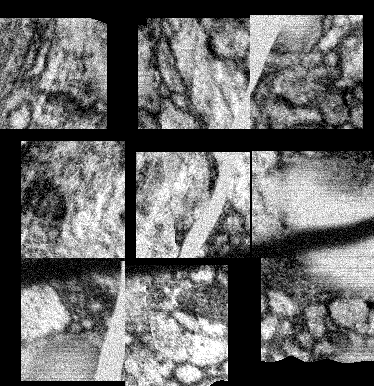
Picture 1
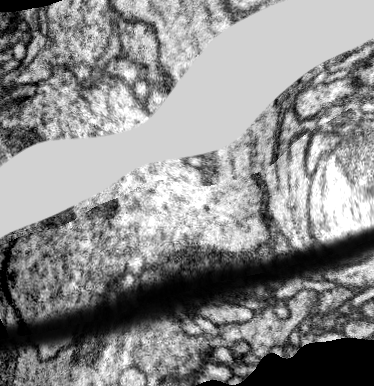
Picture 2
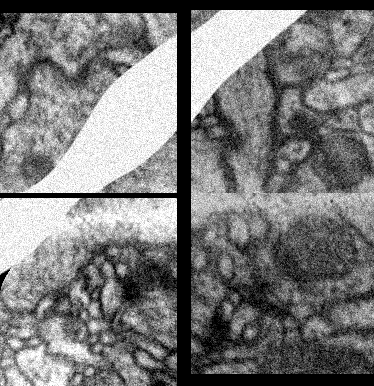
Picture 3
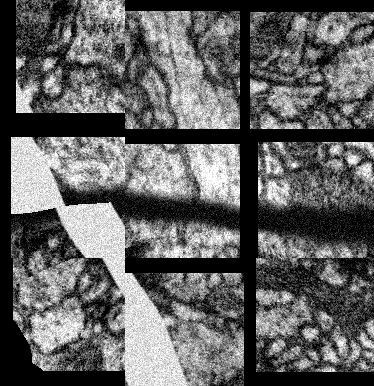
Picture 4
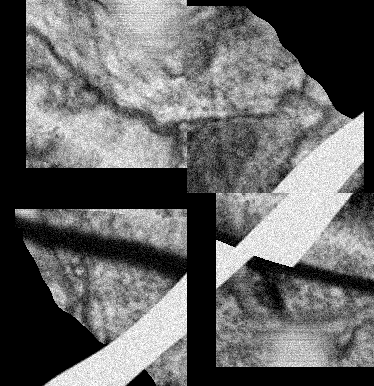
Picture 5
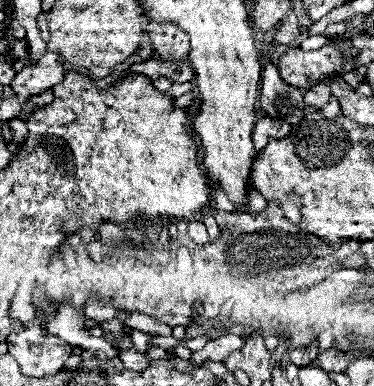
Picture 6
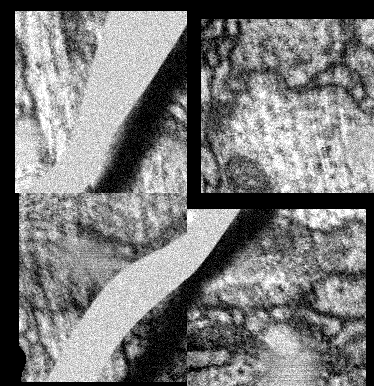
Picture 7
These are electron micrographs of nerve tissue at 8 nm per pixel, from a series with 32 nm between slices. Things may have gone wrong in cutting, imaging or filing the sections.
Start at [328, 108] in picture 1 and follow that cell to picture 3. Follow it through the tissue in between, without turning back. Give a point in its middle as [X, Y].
[340, 122]

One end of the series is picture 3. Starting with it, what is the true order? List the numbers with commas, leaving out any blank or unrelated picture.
3, 6, 2, 5, 7, 4, 1

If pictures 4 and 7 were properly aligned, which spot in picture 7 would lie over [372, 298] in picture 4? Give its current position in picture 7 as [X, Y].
[317, 368]

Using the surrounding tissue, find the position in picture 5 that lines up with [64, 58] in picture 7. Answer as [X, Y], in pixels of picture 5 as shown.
[74, 18]

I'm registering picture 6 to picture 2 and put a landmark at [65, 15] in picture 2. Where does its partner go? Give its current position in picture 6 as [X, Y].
[74, 21]

